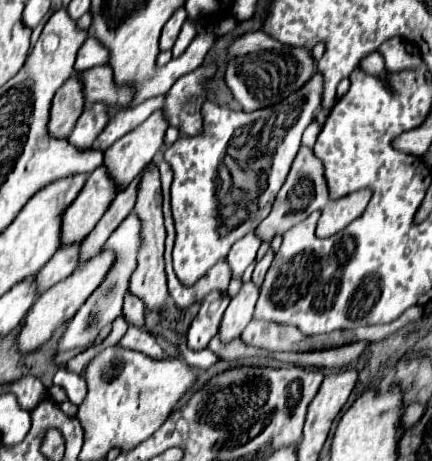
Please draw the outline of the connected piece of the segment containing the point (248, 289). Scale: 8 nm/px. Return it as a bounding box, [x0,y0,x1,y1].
[218,281,258,343]

